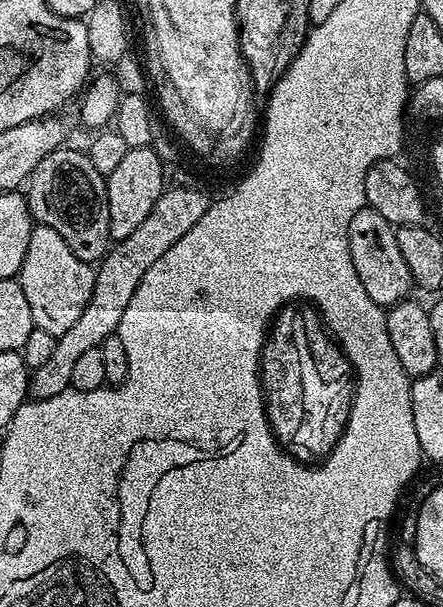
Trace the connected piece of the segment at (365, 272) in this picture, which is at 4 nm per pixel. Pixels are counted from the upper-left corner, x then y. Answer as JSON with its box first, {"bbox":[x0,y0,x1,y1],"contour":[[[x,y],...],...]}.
{"bbox":[348,205,413,309],"contour":[[[367,205],[354,213],[348,226],[348,248],[350,261],[354,261],[354,273],[358,273],[358,281],[362,281],[362,289],[370,301],[387,309],[413,294],[410,269],[406,269],[406,261],[402,261],[402,252],[398,249],[396,227],[388,223],[382,213]]]}

